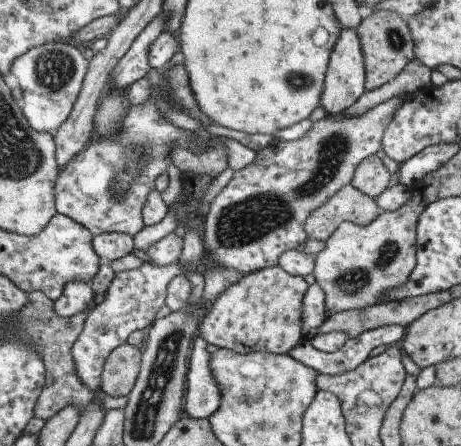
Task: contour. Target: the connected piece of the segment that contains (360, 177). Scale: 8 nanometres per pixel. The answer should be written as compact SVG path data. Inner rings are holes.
M376 155L367 156L354 169L349 182L358 192L374 199L392 182L393 178L382 165L381 159Z

